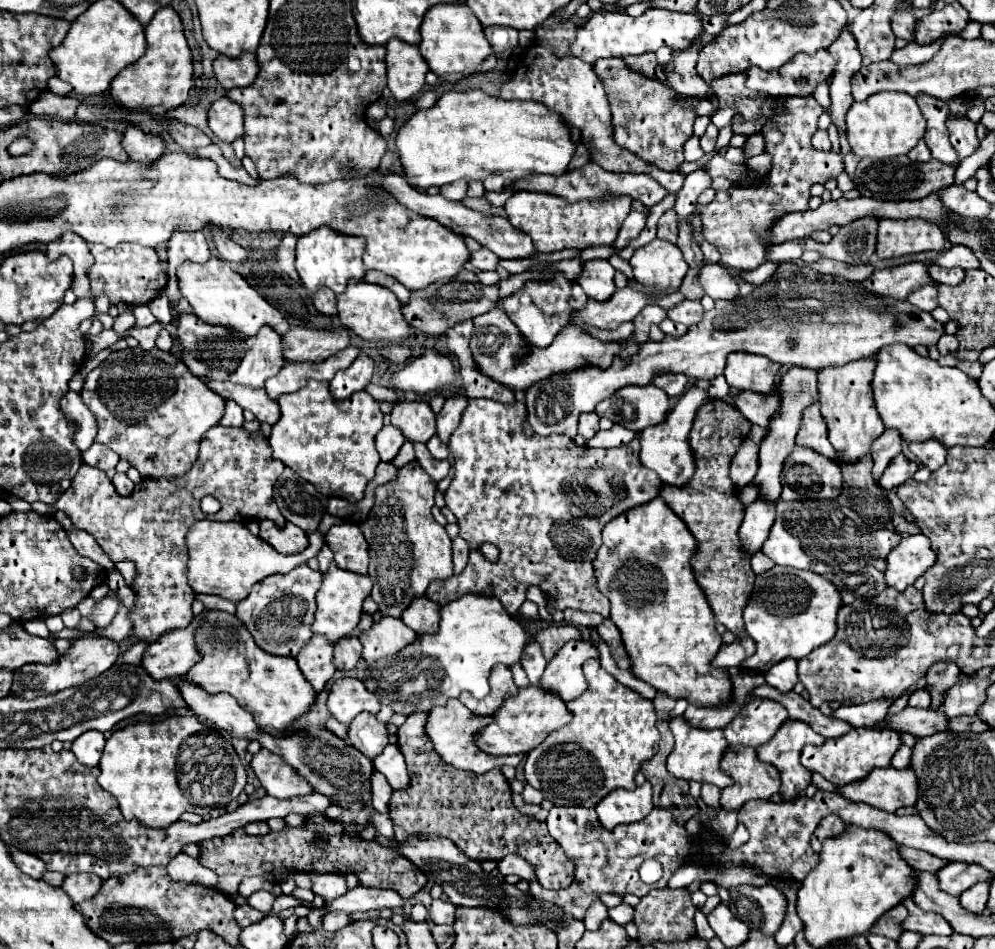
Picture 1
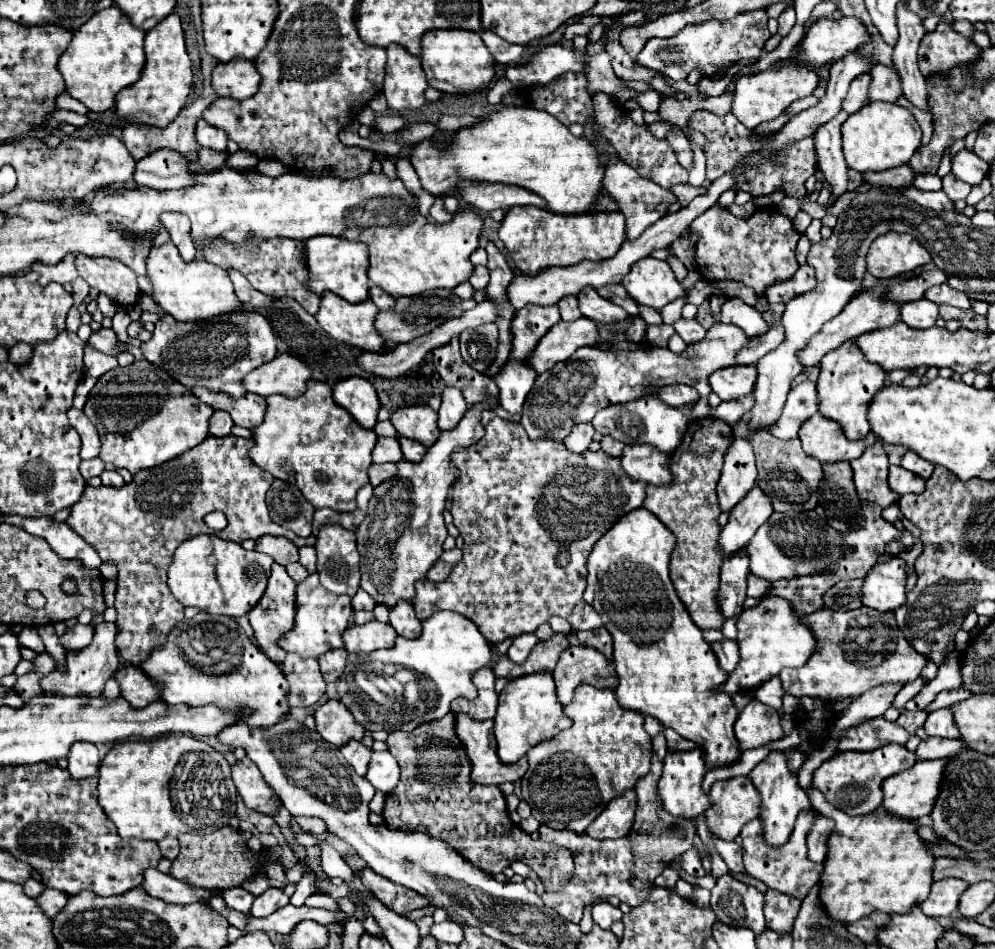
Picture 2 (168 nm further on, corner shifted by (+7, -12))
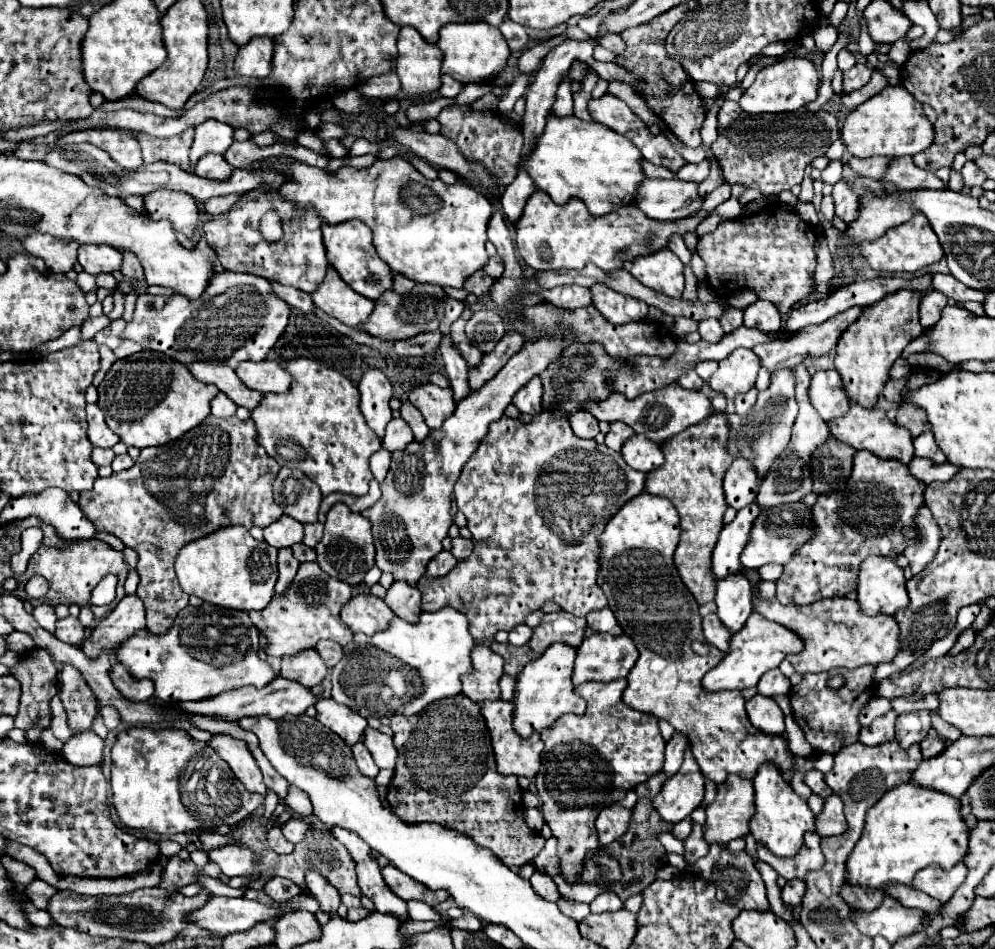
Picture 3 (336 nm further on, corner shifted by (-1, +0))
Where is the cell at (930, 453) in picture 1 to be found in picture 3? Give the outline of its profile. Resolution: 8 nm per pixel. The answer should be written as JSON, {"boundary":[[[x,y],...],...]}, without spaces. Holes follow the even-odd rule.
{"boundary":[[[931,431],[921,433],[913,443],[915,443],[915,457],[927,457],[927,459],[933,459],[935,463],[945,463],[947,461],[945,453],[935,443],[935,437],[933,437]]]}

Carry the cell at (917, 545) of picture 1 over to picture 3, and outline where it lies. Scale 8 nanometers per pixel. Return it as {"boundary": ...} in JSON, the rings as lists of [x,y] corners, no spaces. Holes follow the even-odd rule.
{"boundary":[[[871,555],[859,567],[857,603],[865,615],[893,615],[907,605],[903,569],[895,561]]]}

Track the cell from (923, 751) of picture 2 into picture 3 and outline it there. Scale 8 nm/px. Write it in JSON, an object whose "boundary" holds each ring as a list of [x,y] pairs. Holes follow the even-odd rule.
{"boundary":[[[925,737],[925,739],[919,743],[919,747],[921,747],[921,755],[923,755],[925,759],[937,757],[937,755],[945,749],[943,739],[939,739],[939,737]]]}

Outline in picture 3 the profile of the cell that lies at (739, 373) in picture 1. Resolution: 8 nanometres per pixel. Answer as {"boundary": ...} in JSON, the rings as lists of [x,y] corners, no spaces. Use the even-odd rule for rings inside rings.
{"boundary":[[[735,349],[729,357],[719,361],[719,369],[711,375],[709,387],[727,395],[725,413],[735,412],[734,398],[755,385],[759,359],[751,349]]]}

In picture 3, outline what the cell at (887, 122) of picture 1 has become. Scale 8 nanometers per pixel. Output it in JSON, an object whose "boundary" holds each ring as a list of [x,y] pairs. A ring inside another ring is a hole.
{"boundary":[[[887,85],[881,93],[853,109],[841,129],[841,139],[847,147],[847,151],[855,157],[903,157],[903,155],[915,155],[927,149],[933,139],[933,125],[927,119],[923,105],[915,101],[915,97],[903,87],[903,85]]]}

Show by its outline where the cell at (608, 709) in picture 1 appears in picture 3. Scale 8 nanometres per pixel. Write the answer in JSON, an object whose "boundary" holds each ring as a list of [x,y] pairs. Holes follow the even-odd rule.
{"boundary":[[[627,679],[609,683],[591,681],[575,687],[575,693],[587,701],[585,715],[563,715],[555,725],[541,731],[545,749],[535,785],[541,797],[543,819],[553,831],[553,837],[557,837],[561,877],[569,885],[581,881],[587,857],[593,857],[599,849],[593,825],[599,809],[623,799],[637,785],[647,783],[663,765],[665,741],[659,725],[655,717],[637,713],[623,703],[621,695],[625,687]]]}

